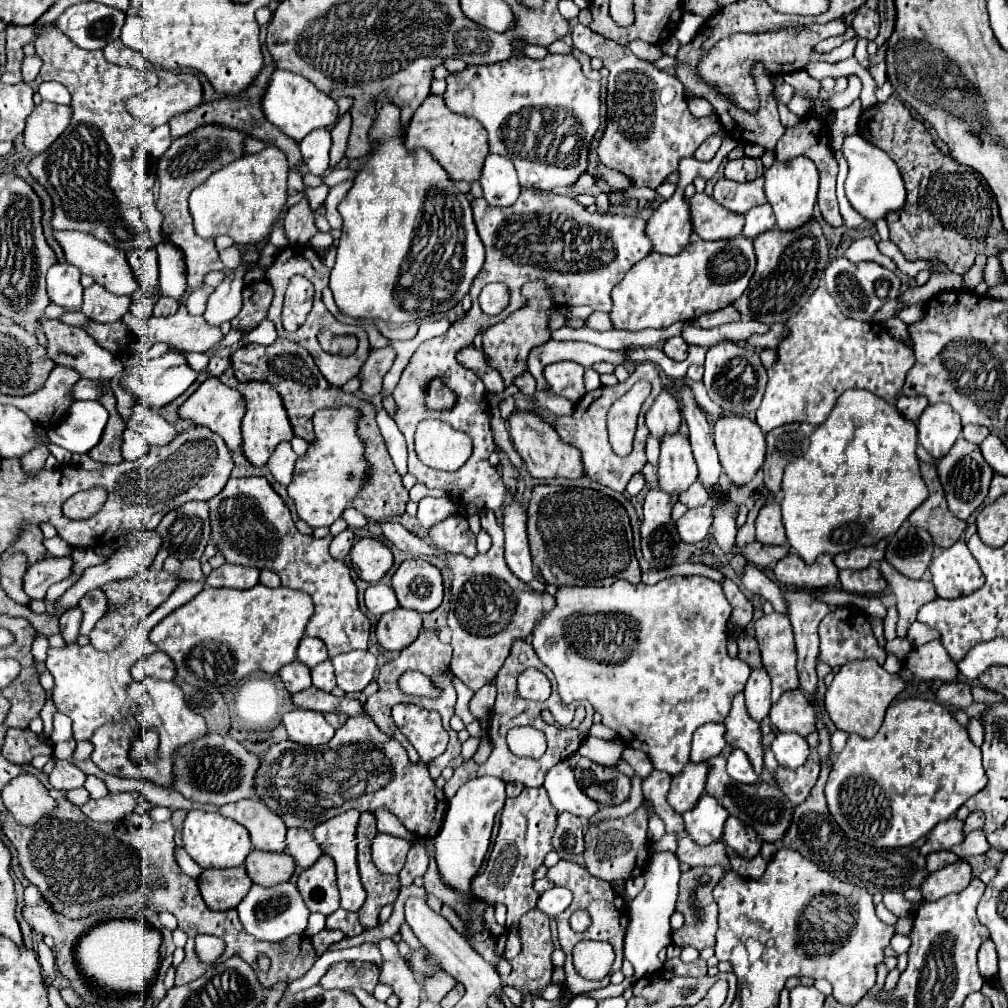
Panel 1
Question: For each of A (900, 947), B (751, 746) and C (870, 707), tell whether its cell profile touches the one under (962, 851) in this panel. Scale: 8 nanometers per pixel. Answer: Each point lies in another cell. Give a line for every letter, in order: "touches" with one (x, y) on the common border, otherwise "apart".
A: apart
B: apart
C: apart

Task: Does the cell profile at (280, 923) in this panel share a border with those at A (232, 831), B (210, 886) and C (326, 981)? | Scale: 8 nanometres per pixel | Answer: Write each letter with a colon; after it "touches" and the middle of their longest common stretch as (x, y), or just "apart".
A: apart
B: touches (243, 896)
C: apart

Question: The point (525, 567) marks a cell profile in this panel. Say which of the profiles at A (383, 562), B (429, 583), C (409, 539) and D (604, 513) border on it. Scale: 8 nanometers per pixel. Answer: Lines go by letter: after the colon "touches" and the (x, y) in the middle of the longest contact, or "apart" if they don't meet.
A: apart
B: apart
C: touches (506, 563)
D: touches (527, 539)

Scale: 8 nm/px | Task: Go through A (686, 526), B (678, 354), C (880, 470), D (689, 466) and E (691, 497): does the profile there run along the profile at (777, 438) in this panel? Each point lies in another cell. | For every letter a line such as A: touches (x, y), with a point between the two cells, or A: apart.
A: apart
B: apart
C: touches (797, 458)
D: apart
E: apart

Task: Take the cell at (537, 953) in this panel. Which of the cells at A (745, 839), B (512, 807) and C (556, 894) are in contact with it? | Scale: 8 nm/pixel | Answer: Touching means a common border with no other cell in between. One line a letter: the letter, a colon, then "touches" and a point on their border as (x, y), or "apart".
A: apart
B: touches (522, 915)
C: touches (542, 911)

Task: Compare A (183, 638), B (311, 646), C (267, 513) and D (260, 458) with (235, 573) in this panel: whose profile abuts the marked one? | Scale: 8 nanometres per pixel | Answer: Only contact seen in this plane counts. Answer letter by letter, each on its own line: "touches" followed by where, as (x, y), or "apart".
A: touches (232, 588)
B: apart
C: touches (243, 565)
D: apart

